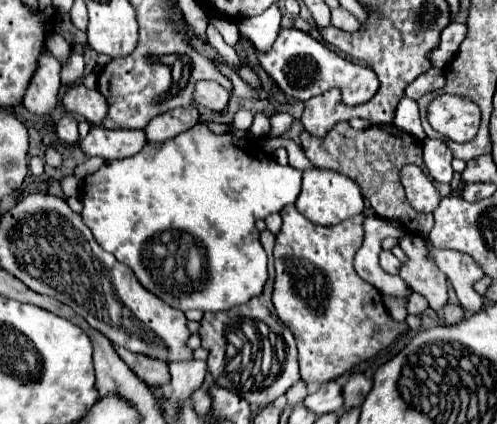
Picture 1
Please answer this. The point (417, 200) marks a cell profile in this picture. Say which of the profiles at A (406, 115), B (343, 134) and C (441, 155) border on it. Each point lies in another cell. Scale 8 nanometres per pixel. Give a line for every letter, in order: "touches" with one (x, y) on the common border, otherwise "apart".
A: apart
B: touches (404, 188)
C: touches (429, 175)

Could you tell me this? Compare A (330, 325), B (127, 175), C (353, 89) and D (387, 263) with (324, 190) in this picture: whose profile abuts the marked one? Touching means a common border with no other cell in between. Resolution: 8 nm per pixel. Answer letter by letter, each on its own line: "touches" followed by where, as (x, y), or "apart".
A: touches (320, 224)
B: touches (300, 188)
C: apart
D: apart

